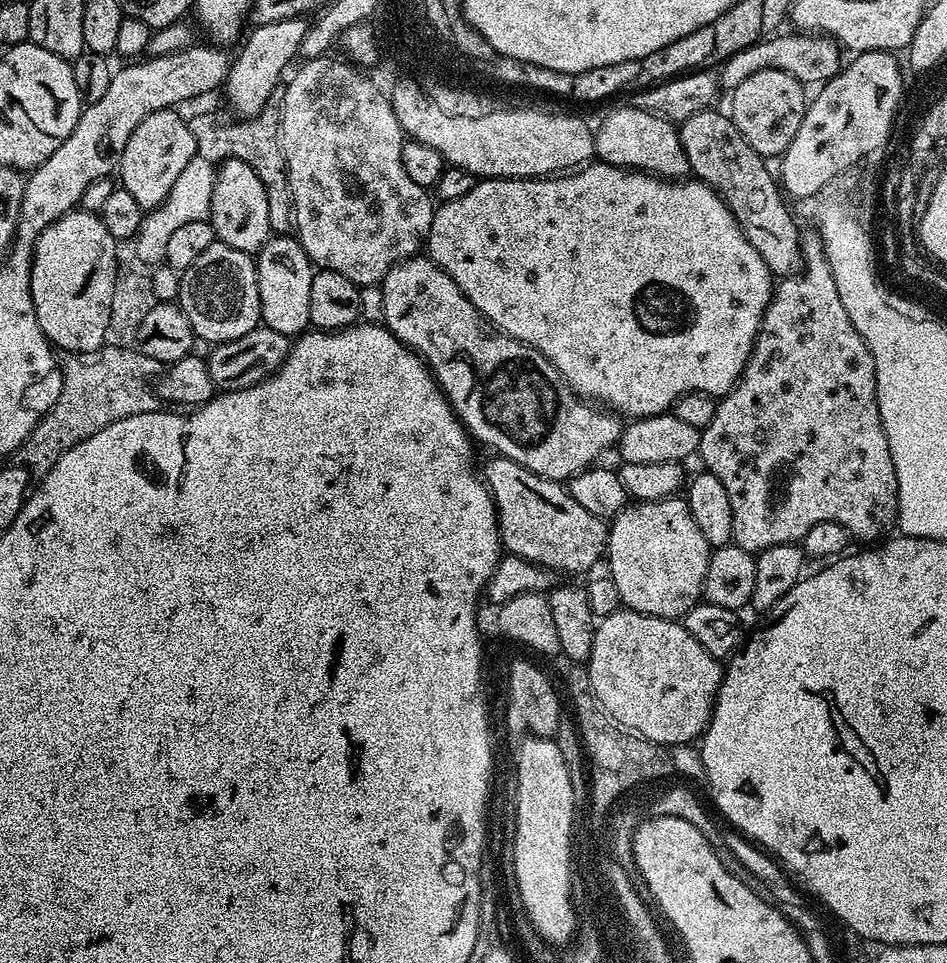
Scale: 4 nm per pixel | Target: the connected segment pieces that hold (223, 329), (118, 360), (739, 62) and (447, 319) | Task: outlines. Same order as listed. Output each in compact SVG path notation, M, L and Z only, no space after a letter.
M219 242L206 246L206 250L198 254L198 259L190 262L190 266L180 272L178 306L186 314L193 332L201 341L209 340L209 345L225 344L234 338L242 338L242 334L250 334L250 330L254 330L261 323L255 259L249 253L234 250L234 246Z
M105 346L96 352L66 352L63 353L58 371L62 378L58 402L54 402L54 406L49 412L37 422L36 429L28 435L26 442L18 450L19 463L36 478L47 474L54 466L54 462L58 462L58 458L62 458L62 454L66 454L66 450L70 450L70 446L90 438L90 434L98 434L98 430L106 430L106 426L110 426L122 418L157 411L162 404L154 387L154 381L162 371L162 365L154 358L139 352L135 347Z
M789 31L789 36L772 34L761 38L744 50L740 50L718 68L719 87L724 90L736 88L745 78L750 78L758 70L786 70L794 78L798 78L805 86L819 86L824 81L834 78L842 67L840 60L841 45L830 36L823 34L801 34L799 31Z
M417 254L400 261L385 274L379 287L385 306L384 327L428 365L436 384L456 412L456 418L463 422L464 429L477 445L493 448L493 453L518 462L542 478L567 482L577 472L595 465L599 461L596 459L619 441L622 420L617 413L601 410L579 396L542 353L493 328L468 301L466 294L462 294L454 278L427 255Z

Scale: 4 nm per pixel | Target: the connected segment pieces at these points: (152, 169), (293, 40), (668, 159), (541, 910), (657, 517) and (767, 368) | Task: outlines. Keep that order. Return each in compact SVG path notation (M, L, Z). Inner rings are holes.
M163 108L154 114L146 114L130 134L126 150L122 150L118 165L119 183L135 198L138 206L146 210L163 203L186 164L198 155L198 141L194 134L190 134L188 120L178 113L176 108Z
M295 16L294 18L290 18L289 20L279 20L278 22L270 22L269 24L257 24L255 27L253 27L251 30L247 33L246 39L239 45L240 53L237 54L237 56L234 56L231 59L231 62L228 65L228 77L224 79L223 85L222 85L222 93L224 92L224 96L226 99L228 99L228 104L230 107L233 108L234 111L236 111L235 115L240 118L249 118L259 115L260 112L265 111L269 107L268 105L268 99L272 96L272 91L276 88L276 83L280 80L280 75L284 72L284 67L287 66L288 63L291 62L292 59L297 59L300 47L302 46L302 38L306 38L306 30L308 29L309 21L307 19L301 18L299 16Z
M616 108L594 132L595 155L605 164L613 164L625 170L643 170L649 176L665 180L680 180L689 175L686 150L682 150L680 129L664 116L648 112L644 108Z
M532 736L519 742L514 764L517 798L513 874L533 930L547 945L564 946L577 932L577 913L572 905L572 838L576 810L571 775L555 739Z
M687 499L632 502L610 521L606 549L606 564L608 560L609 568L607 571L614 586L618 586L621 605L627 611L679 621L693 606L701 603L709 555L710 545L706 538L702 538L702 530L698 530L694 523Z
M805 231L800 238L800 249L804 259L803 268L794 276L783 277L775 285L772 300L764 311L744 373L737 378L736 385L730 391L719 397L714 418L700 434L698 460L704 463L701 465L707 471L714 474L714 478L718 478L718 482L722 482L722 486L726 486L726 494L730 494L730 510L734 514L732 543L753 554L758 554L770 546L803 541L810 526L818 526L818 522L838 522L838 526L842 526L849 537L856 539L857 536L860 540L868 540L864 542L876 542L888 534L883 532L897 527L900 514L898 478L894 470L894 462L890 458L890 446L886 442L886 434L878 410L876 371L872 351L866 346L862 334L854 330L854 322L850 322L850 314L846 314L846 306L842 306L842 298L838 298L838 286L834 286L834 270L830 270L830 262L826 262L826 250L819 231Z

